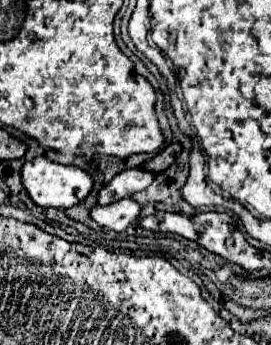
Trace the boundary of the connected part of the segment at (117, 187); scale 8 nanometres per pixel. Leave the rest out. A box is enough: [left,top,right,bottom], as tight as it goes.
[98,167,154,205]

